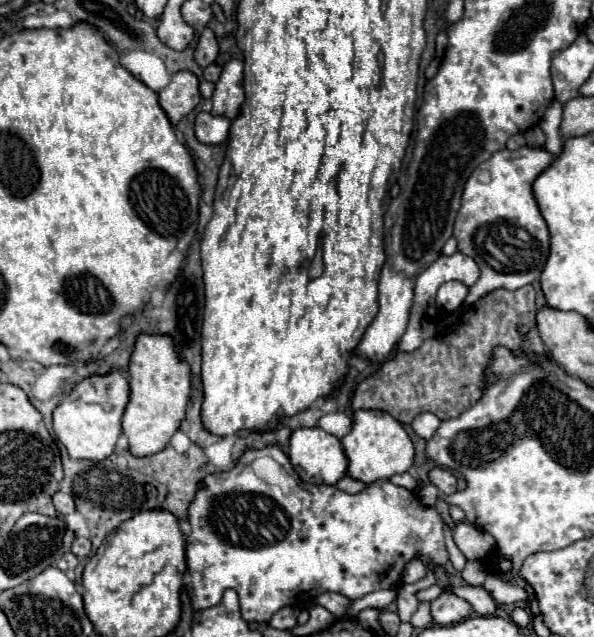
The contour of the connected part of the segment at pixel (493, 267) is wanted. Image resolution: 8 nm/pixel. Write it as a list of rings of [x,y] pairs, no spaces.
[[[525,146],[525,156],[519,158],[507,158],[503,152],[495,152],[469,176],[453,230],[459,252],[471,256],[481,270],[479,280],[469,288],[465,298],[467,306],[495,288],[515,290],[541,276],[549,256],[549,232],[533,198],[531,184],[551,160],[553,154],[545,148]]]

